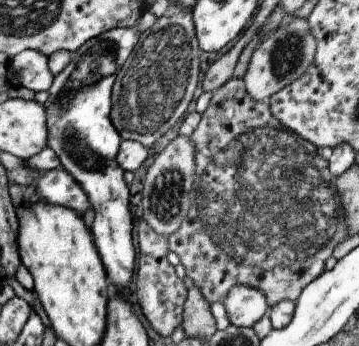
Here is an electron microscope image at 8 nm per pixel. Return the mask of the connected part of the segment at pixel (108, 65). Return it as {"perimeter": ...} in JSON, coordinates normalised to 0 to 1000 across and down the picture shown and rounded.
{"perimeter":[[[373,72],[354,81],[312,81],[234,121],[212,147],[195,150],[189,188],[148,220],[145,240],[131,257],[134,280],[117,301],[117,315],[128,327],[128,390],[134,390],[128,422],[156,445],[167,483],[189,497],[217,529],[217,540],[234,552],[251,601],[262,610],[262,636],[248,653],[248,668],[273,743],[290,766],[309,832],[343,850],[357,838],[357,824],[368,812],[379,720],[368,702],[368,627],[357,604],[357,543],[340,517],[345,494],[329,483],[320,462],[337,402],[306,350],[306,283],[318,211],[329,205],[340,173],[362,159],[387,107],[390,98]]]}

